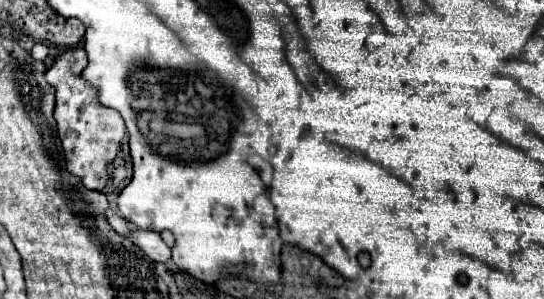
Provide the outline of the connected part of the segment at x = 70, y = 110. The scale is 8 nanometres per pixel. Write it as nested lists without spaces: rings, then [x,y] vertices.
[[[69,49],[55,59],[53,67],[47,69],[45,79],[57,89],[55,121],[67,159],[67,171],[71,175],[81,177],[87,189],[101,191],[109,181],[107,165],[117,157],[127,129],[121,115],[101,105],[97,89],[87,85],[87,81],[83,81],[81,73],[85,67],[87,67],[87,53],[83,49]]]

